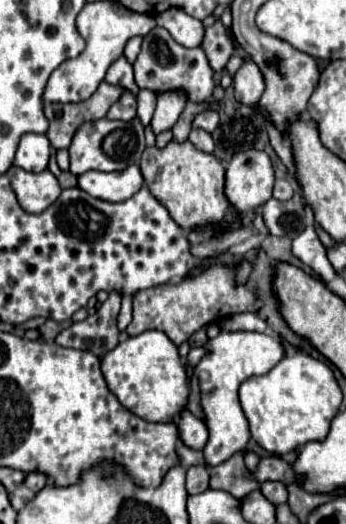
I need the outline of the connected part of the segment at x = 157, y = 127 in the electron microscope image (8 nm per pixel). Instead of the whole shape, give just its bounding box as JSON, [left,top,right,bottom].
[152,90,186,134]

